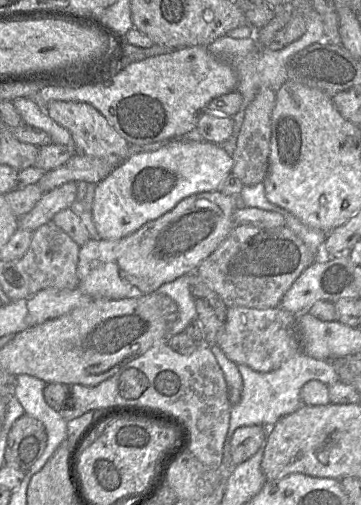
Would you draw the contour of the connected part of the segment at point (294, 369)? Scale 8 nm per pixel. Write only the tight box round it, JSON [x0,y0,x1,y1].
[224,351,340,463]

